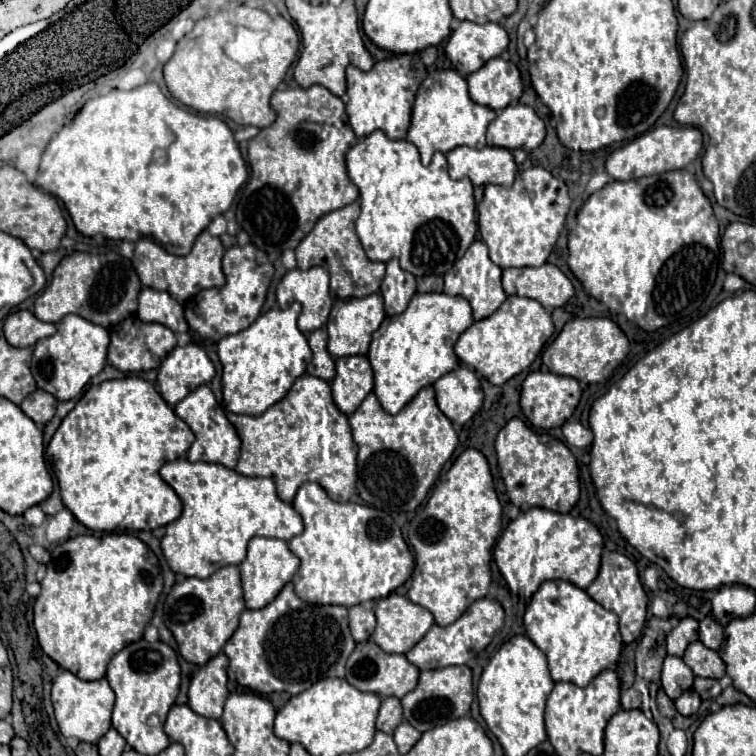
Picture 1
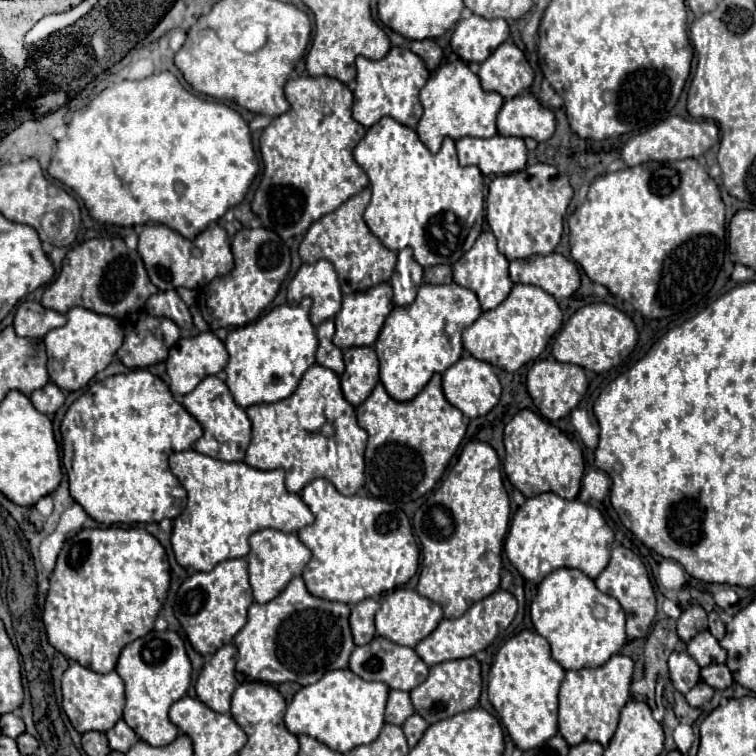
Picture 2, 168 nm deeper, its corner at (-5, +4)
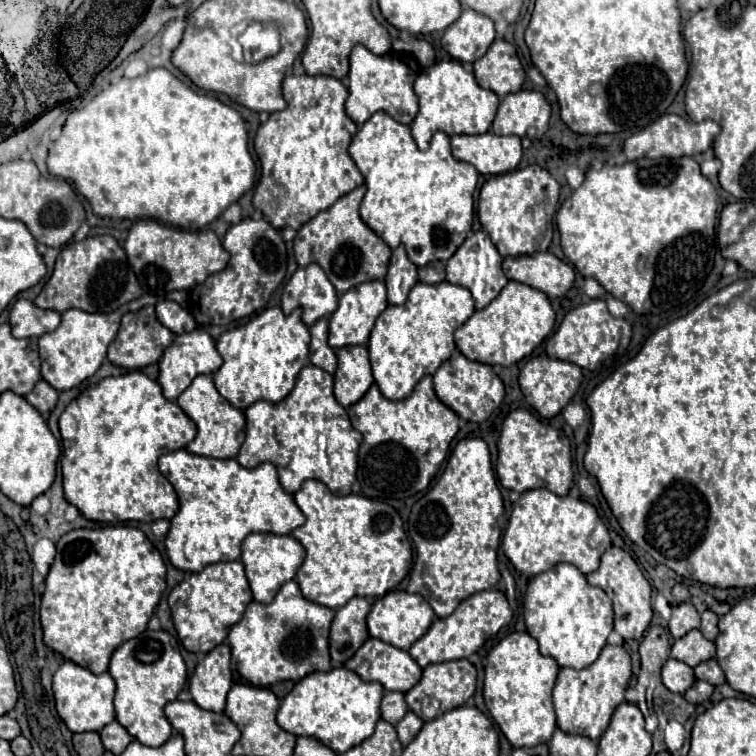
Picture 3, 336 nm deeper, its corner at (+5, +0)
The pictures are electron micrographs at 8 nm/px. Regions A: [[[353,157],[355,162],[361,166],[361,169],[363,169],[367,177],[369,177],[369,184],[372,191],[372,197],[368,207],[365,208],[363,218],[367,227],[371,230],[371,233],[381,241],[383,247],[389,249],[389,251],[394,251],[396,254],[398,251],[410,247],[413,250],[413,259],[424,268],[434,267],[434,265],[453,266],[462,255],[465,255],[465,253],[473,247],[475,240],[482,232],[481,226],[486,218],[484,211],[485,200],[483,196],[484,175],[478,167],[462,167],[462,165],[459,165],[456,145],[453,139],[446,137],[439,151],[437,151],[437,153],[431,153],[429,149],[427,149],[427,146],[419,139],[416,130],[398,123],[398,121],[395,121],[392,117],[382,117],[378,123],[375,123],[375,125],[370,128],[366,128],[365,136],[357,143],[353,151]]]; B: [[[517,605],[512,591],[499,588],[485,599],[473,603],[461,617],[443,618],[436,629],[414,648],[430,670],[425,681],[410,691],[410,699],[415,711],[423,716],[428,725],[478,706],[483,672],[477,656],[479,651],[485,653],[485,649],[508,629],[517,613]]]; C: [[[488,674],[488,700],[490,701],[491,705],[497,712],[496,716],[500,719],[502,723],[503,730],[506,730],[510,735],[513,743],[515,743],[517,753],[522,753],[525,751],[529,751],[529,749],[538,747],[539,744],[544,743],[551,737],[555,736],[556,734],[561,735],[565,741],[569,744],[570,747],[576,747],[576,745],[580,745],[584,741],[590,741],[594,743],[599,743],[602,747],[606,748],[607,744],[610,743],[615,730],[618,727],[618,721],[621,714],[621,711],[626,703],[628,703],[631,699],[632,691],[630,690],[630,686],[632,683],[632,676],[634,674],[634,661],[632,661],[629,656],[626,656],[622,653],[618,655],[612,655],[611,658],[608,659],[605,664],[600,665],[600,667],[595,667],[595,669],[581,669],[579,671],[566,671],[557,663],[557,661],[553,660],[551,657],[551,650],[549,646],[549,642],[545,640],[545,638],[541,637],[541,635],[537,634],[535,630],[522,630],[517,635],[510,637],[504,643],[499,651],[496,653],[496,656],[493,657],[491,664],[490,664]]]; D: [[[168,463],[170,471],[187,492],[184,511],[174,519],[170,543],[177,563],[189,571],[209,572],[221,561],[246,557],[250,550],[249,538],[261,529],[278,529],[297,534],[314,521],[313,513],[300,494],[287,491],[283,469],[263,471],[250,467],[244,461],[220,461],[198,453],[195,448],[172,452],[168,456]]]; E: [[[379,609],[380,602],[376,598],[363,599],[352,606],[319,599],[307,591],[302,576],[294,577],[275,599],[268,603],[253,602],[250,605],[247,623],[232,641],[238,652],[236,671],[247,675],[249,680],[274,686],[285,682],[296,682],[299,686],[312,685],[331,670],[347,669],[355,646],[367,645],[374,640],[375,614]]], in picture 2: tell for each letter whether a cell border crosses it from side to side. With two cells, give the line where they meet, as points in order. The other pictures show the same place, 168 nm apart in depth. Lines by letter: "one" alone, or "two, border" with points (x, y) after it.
A: one
B: two, border (476, 656), (445, 660), (434, 664), (430, 668)
C: two, border (566, 672), (557, 692), (558, 733)
D: one
E: two, border (352, 606), (348, 621), (351, 638), (355, 645)

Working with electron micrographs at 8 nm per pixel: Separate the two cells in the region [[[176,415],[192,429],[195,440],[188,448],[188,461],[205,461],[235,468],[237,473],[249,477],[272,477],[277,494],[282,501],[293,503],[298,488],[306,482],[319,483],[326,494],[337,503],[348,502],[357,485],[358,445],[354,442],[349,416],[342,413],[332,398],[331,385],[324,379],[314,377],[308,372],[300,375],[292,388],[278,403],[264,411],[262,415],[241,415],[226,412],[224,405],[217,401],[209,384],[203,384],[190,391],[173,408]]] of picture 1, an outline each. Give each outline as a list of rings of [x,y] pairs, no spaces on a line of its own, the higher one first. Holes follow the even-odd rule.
[[[304,372],[294,381],[292,388],[283,399],[274,403],[262,415],[227,412],[226,418],[236,427],[236,432],[241,439],[240,458],[235,467],[237,473],[249,477],[272,477],[277,487],[278,497],[282,501],[293,503],[298,488],[306,482],[319,483],[330,499],[337,503],[348,502],[356,493],[358,445],[352,436],[349,416],[342,413],[335,405],[328,381]]]
[[[209,384],[199,385],[190,391],[175,405],[173,411],[187,423],[195,435],[194,443],[188,448],[186,454],[188,461],[218,463],[230,469],[236,467],[241,453],[241,439],[236,432],[236,427],[226,418],[224,405],[219,404]]]

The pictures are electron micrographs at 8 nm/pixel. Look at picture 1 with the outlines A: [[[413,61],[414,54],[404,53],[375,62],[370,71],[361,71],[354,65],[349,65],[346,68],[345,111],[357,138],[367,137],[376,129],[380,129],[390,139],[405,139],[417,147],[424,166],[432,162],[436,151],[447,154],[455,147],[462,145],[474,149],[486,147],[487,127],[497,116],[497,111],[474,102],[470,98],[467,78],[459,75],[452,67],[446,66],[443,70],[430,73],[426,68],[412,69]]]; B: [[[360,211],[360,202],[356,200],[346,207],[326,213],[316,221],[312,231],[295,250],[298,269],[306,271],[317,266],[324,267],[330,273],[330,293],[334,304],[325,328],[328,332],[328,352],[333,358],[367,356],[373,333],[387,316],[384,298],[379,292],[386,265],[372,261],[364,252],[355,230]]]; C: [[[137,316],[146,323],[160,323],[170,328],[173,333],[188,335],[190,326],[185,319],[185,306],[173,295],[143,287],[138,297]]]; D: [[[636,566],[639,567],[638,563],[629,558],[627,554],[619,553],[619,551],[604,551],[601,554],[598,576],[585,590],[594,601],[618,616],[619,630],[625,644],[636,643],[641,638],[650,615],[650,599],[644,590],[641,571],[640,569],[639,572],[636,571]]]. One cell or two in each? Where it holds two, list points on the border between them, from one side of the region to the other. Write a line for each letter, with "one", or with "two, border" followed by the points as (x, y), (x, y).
A: two, border (428, 72), (415, 93), (411, 119), (405, 138)
B: two, border (378, 292), (360, 297), (339, 298), (334, 301)
C: one
D: one

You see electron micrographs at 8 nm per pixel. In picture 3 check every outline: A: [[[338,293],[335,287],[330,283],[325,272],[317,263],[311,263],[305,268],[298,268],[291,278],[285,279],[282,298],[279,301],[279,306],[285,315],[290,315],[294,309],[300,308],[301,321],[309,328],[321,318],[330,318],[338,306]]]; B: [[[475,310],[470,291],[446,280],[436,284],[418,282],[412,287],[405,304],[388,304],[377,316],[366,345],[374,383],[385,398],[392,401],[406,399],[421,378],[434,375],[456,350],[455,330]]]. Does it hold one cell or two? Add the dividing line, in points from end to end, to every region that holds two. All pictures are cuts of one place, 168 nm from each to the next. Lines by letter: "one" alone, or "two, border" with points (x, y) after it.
A: one
B: one

